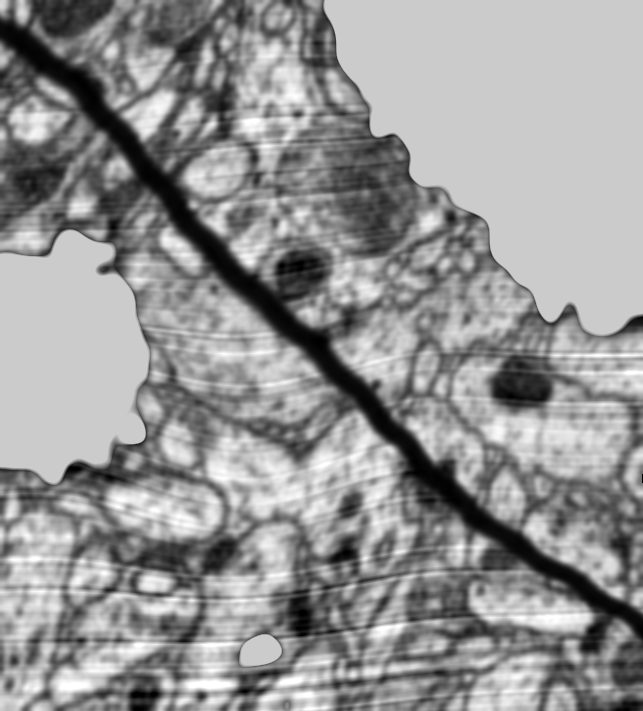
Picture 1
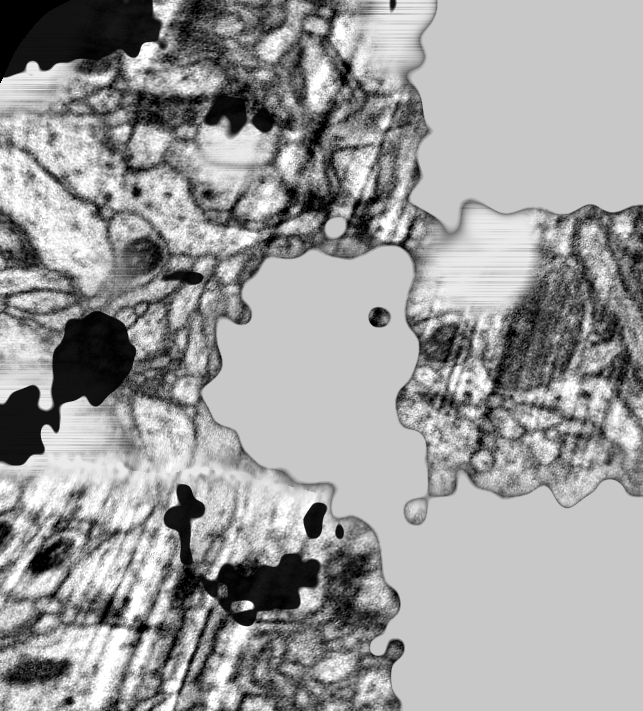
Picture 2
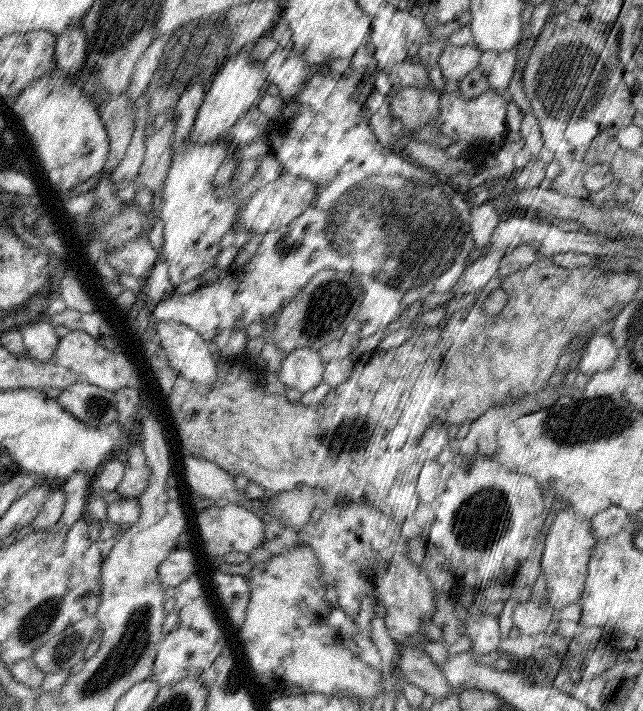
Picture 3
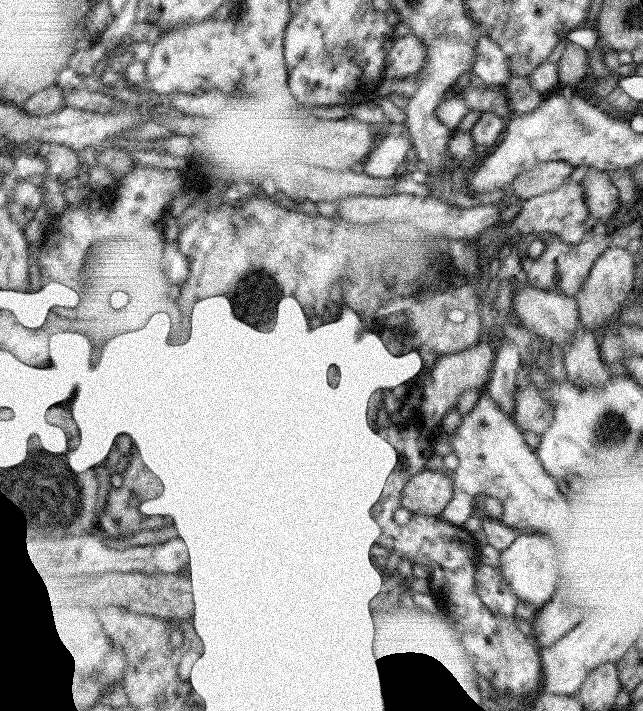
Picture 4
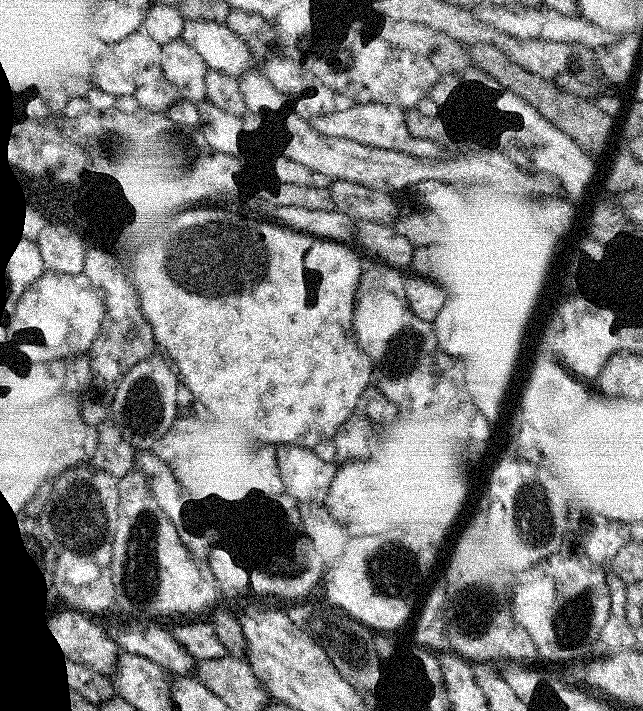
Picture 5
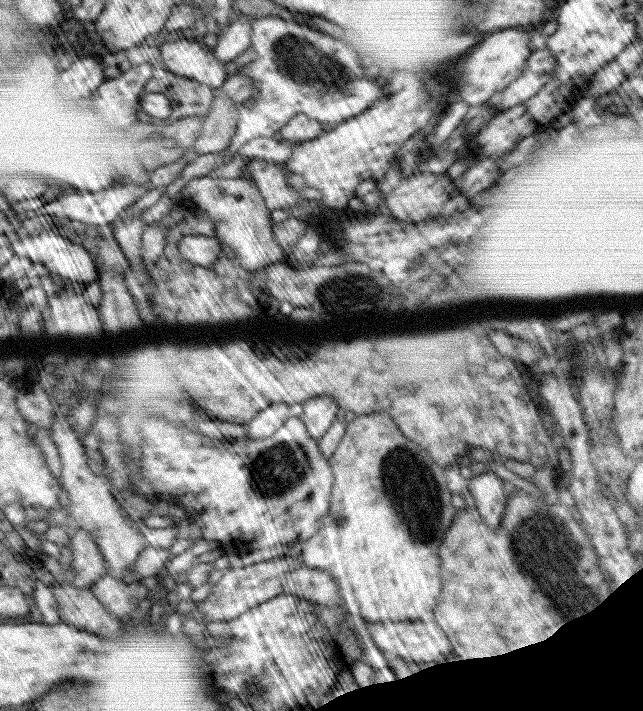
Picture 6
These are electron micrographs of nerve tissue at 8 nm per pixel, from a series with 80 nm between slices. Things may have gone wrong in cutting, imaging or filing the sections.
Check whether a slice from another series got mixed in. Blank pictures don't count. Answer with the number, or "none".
5

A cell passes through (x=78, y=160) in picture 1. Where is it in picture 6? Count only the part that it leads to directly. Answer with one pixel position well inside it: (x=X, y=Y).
(x=189, y=58)

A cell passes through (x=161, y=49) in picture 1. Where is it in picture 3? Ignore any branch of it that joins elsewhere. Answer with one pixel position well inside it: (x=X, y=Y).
(x=194, y=225)

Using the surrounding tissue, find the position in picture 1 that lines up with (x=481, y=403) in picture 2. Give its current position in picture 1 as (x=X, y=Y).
(x=380, y=283)

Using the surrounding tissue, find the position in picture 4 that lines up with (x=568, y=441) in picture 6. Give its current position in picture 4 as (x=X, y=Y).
(x=131, y=553)

